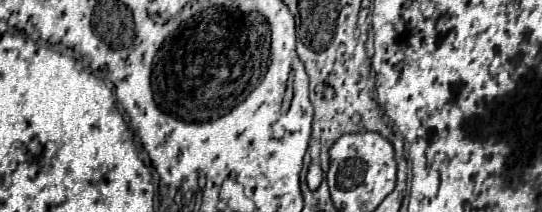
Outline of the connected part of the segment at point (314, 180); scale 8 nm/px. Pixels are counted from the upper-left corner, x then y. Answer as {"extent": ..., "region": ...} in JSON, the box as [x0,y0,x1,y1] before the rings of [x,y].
{"extent":[307,162,323,190],"region":[[[313,162],[309,166],[309,172],[307,172],[307,184],[311,190],[315,190],[319,184],[323,182],[323,170],[321,170],[321,164],[319,162]]]}

